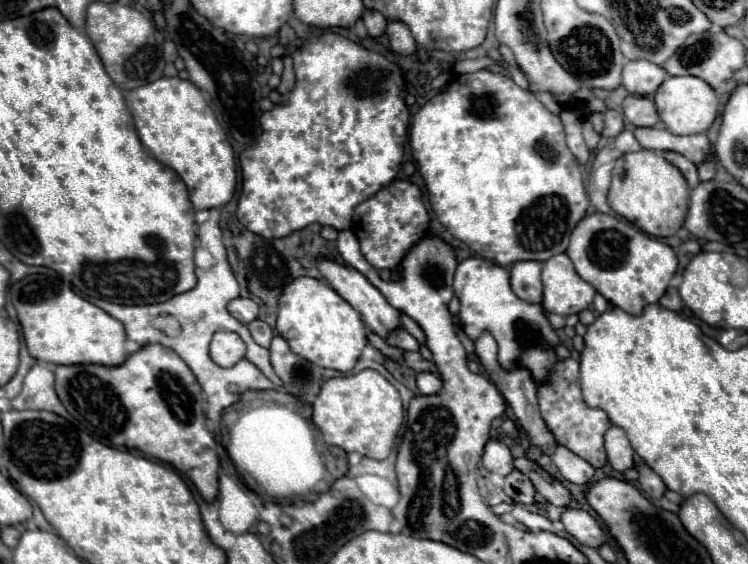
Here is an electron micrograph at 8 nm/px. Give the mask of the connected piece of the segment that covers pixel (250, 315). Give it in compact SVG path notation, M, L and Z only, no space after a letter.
M235 298L227 304L227 310L243 324L249 324L251 320L257 318L257 304L251 298Z

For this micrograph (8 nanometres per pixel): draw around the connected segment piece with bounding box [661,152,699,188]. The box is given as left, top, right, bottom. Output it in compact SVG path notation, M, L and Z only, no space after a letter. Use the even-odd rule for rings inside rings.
M661 152L661 156L663 156L665 160L669 160L673 166L679 168L679 172L685 176L689 188L695 188L695 186L699 184L697 166L695 166L691 160L687 160L683 154L677 154L677 152Z

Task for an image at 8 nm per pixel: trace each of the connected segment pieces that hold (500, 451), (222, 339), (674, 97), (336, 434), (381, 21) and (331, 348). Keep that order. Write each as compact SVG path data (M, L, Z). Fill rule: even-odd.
M489 440L485 446L485 454L483 454L483 466L489 472L507 476L513 472L513 456L503 442Z
M219 330L213 334L209 352L215 364L229 368L229 366L235 366L235 362L239 362L245 356L245 344L239 338L239 334Z
M669 76L653 96L657 114L663 120L665 128L673 134L699 134L707 132L717 118L719 100L707 82L701 78L687 78L687 76Z
M363 370L353 376L329 378L327 382L323 382L323 388L313 402L313 422L321 430L323 440L327 444L339 446L345 452L359 452L367 458L383 460L389 456L391 446L397 438L397 432L403 424L403 404L401 404L401 396L397 388L387 378L383 378L377 370Z
M369 8L363 12L363 22L365 22L365 26L373 38L381 36L385 32L385 26L387 26L385 16L379 10L369 10Z
M301 276L283 288L279 298L277 332L289 344L289 348L321 368L333 368L339 372L353 370L361 350L367 344L367 328L361 314L351 308L329 284L321 280Z

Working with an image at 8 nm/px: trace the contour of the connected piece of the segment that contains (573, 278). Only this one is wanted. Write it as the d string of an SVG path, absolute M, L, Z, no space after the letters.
M557 254L543 262L543 308L561 316L579 314L585 310L595 296L595 288L583 282L573 268L567 254Z

